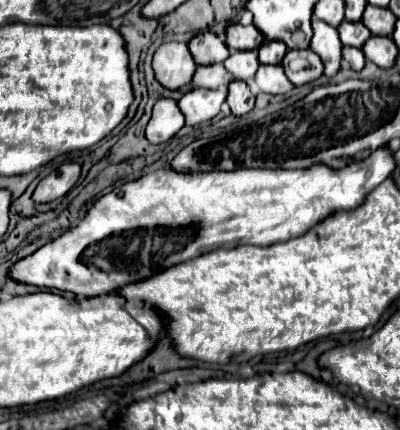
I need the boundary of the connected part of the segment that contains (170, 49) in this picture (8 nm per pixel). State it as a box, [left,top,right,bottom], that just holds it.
[152,42,196,90]

